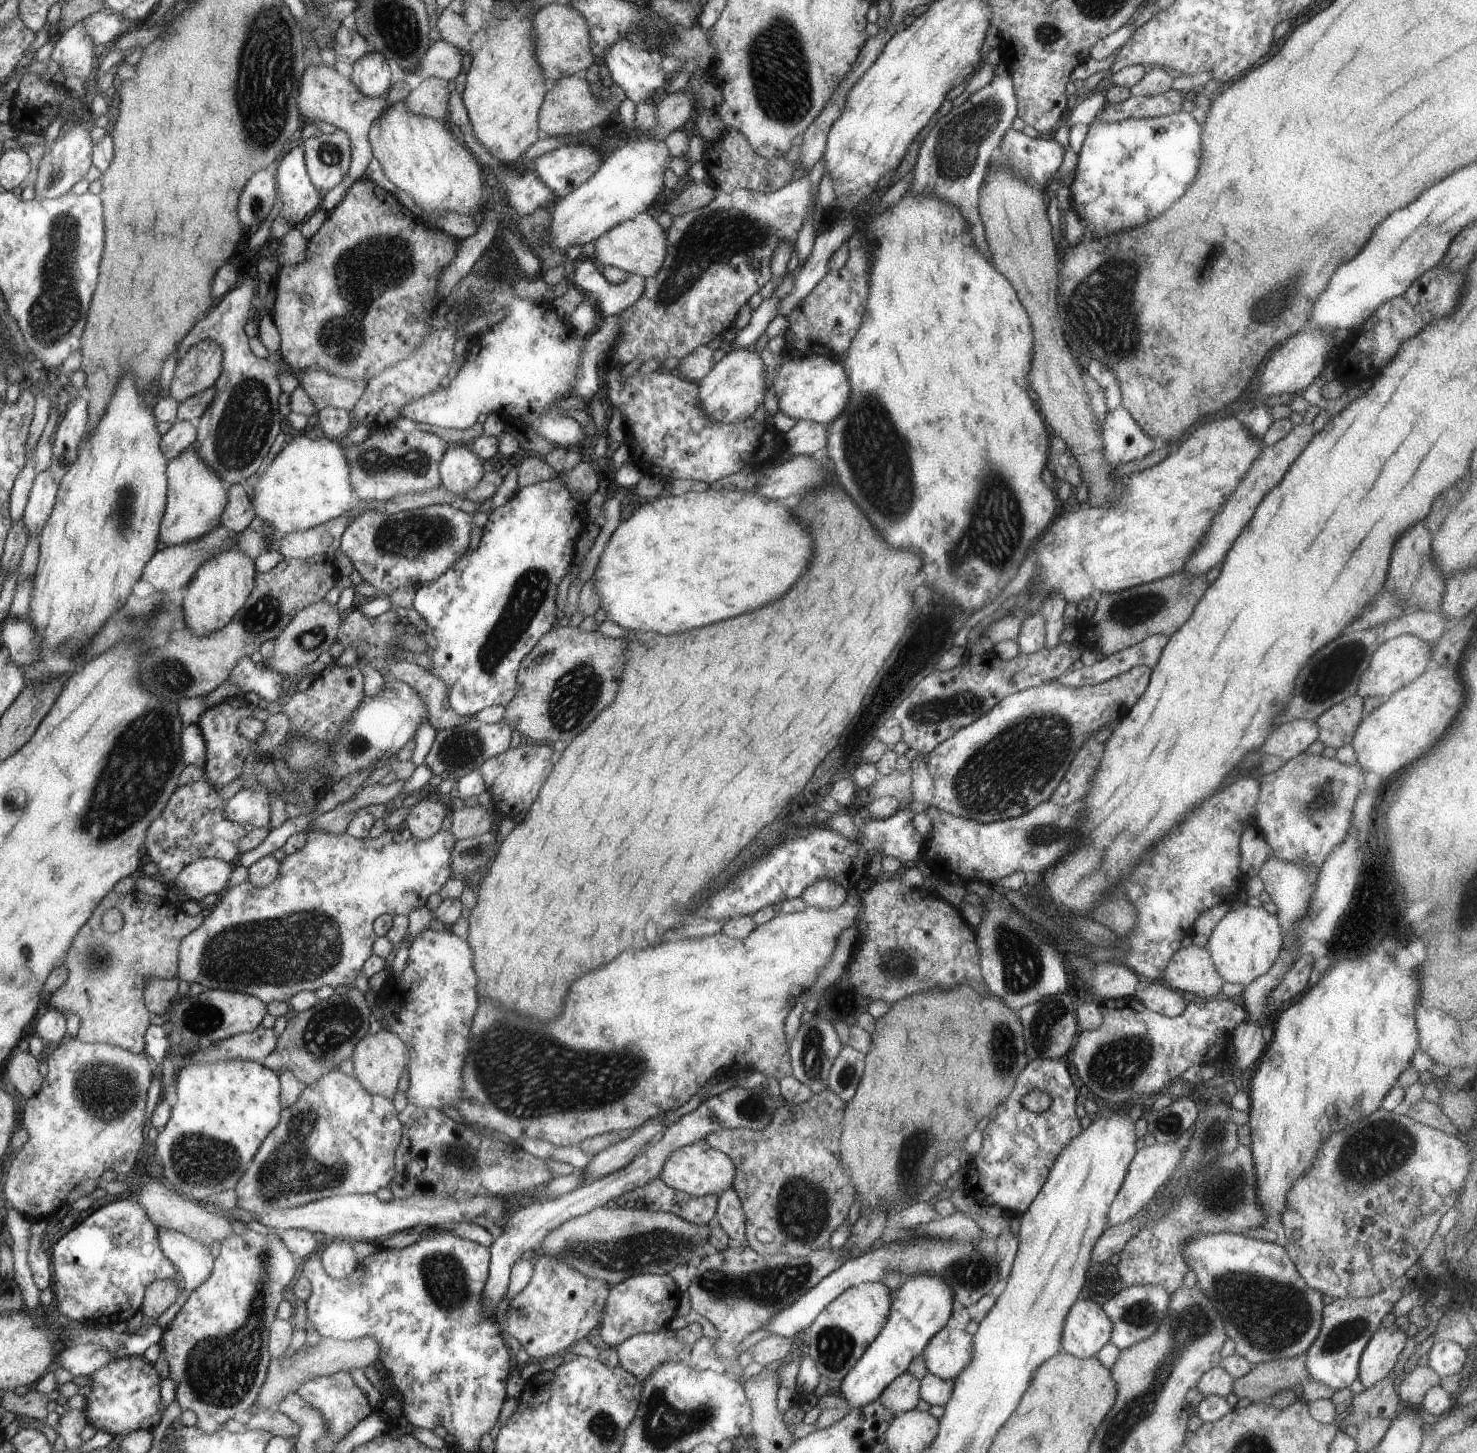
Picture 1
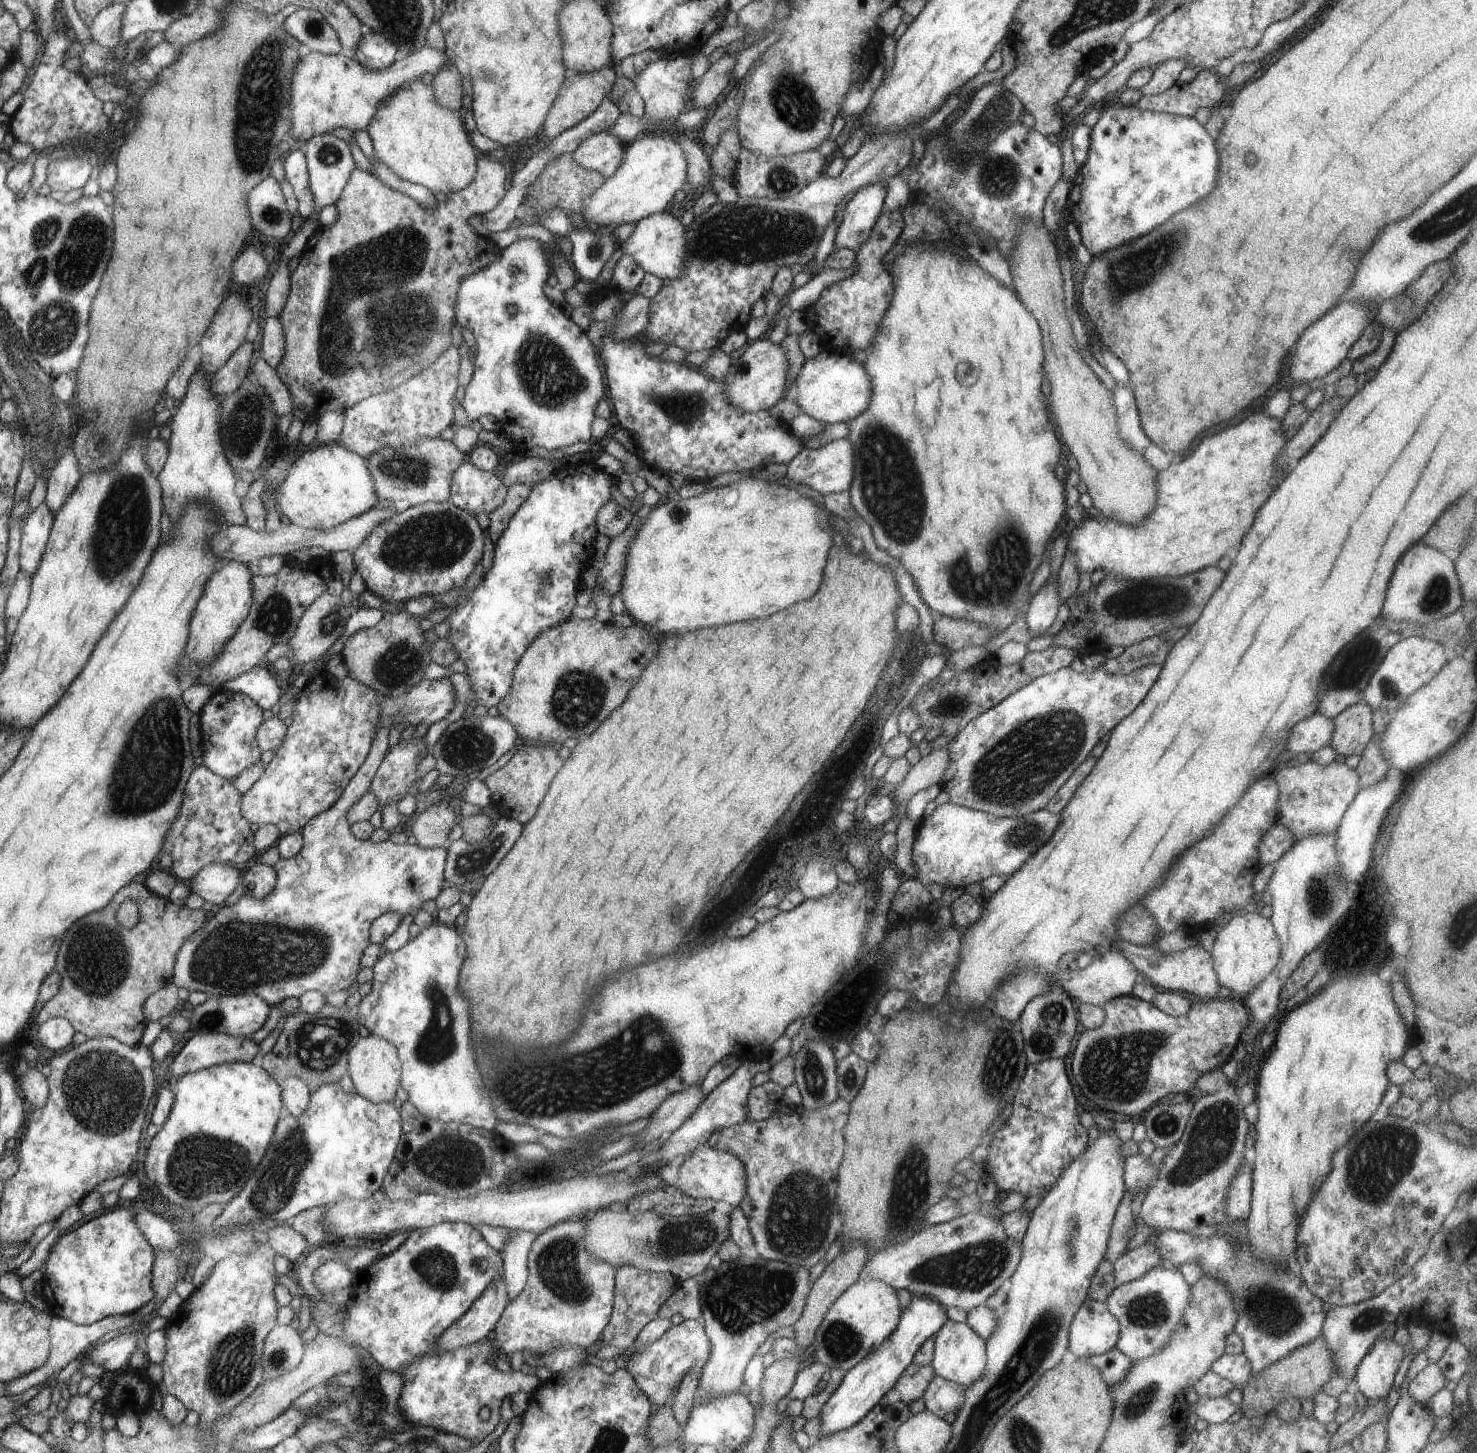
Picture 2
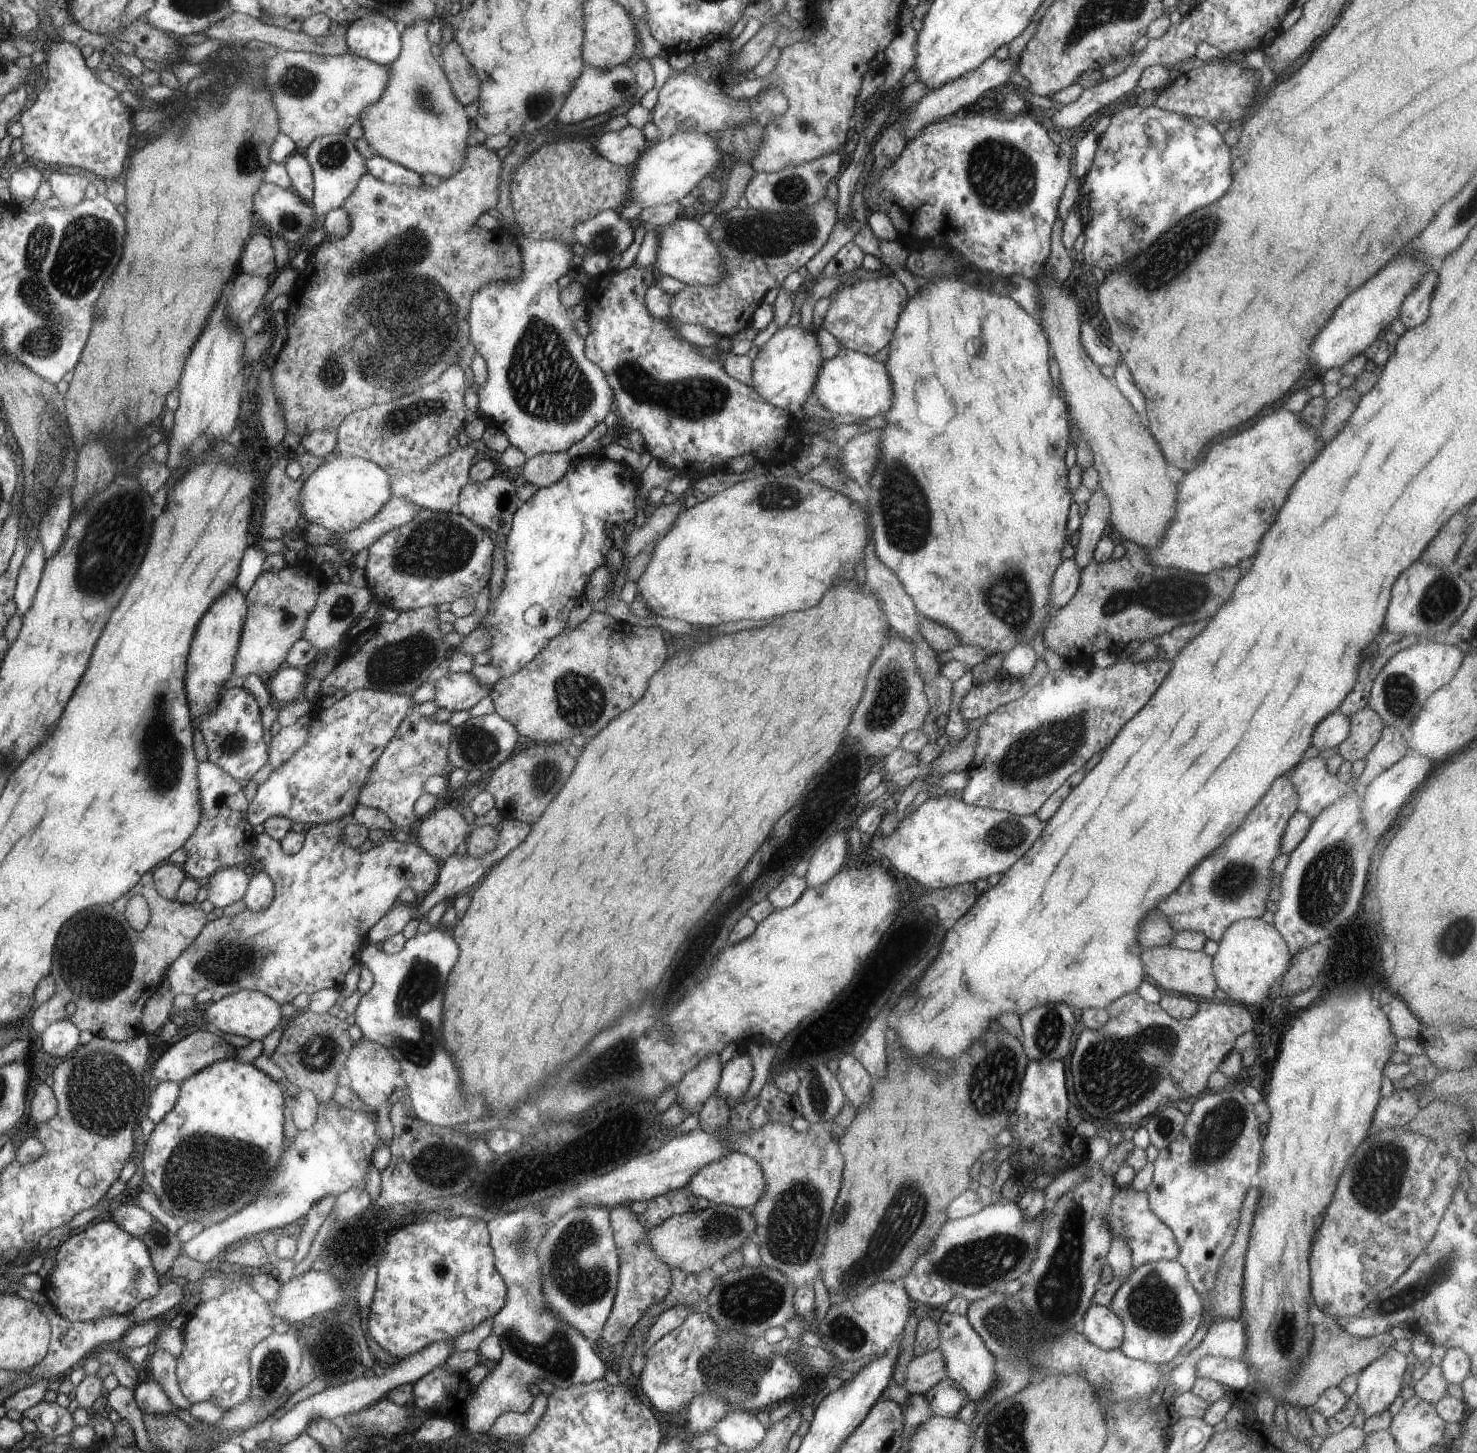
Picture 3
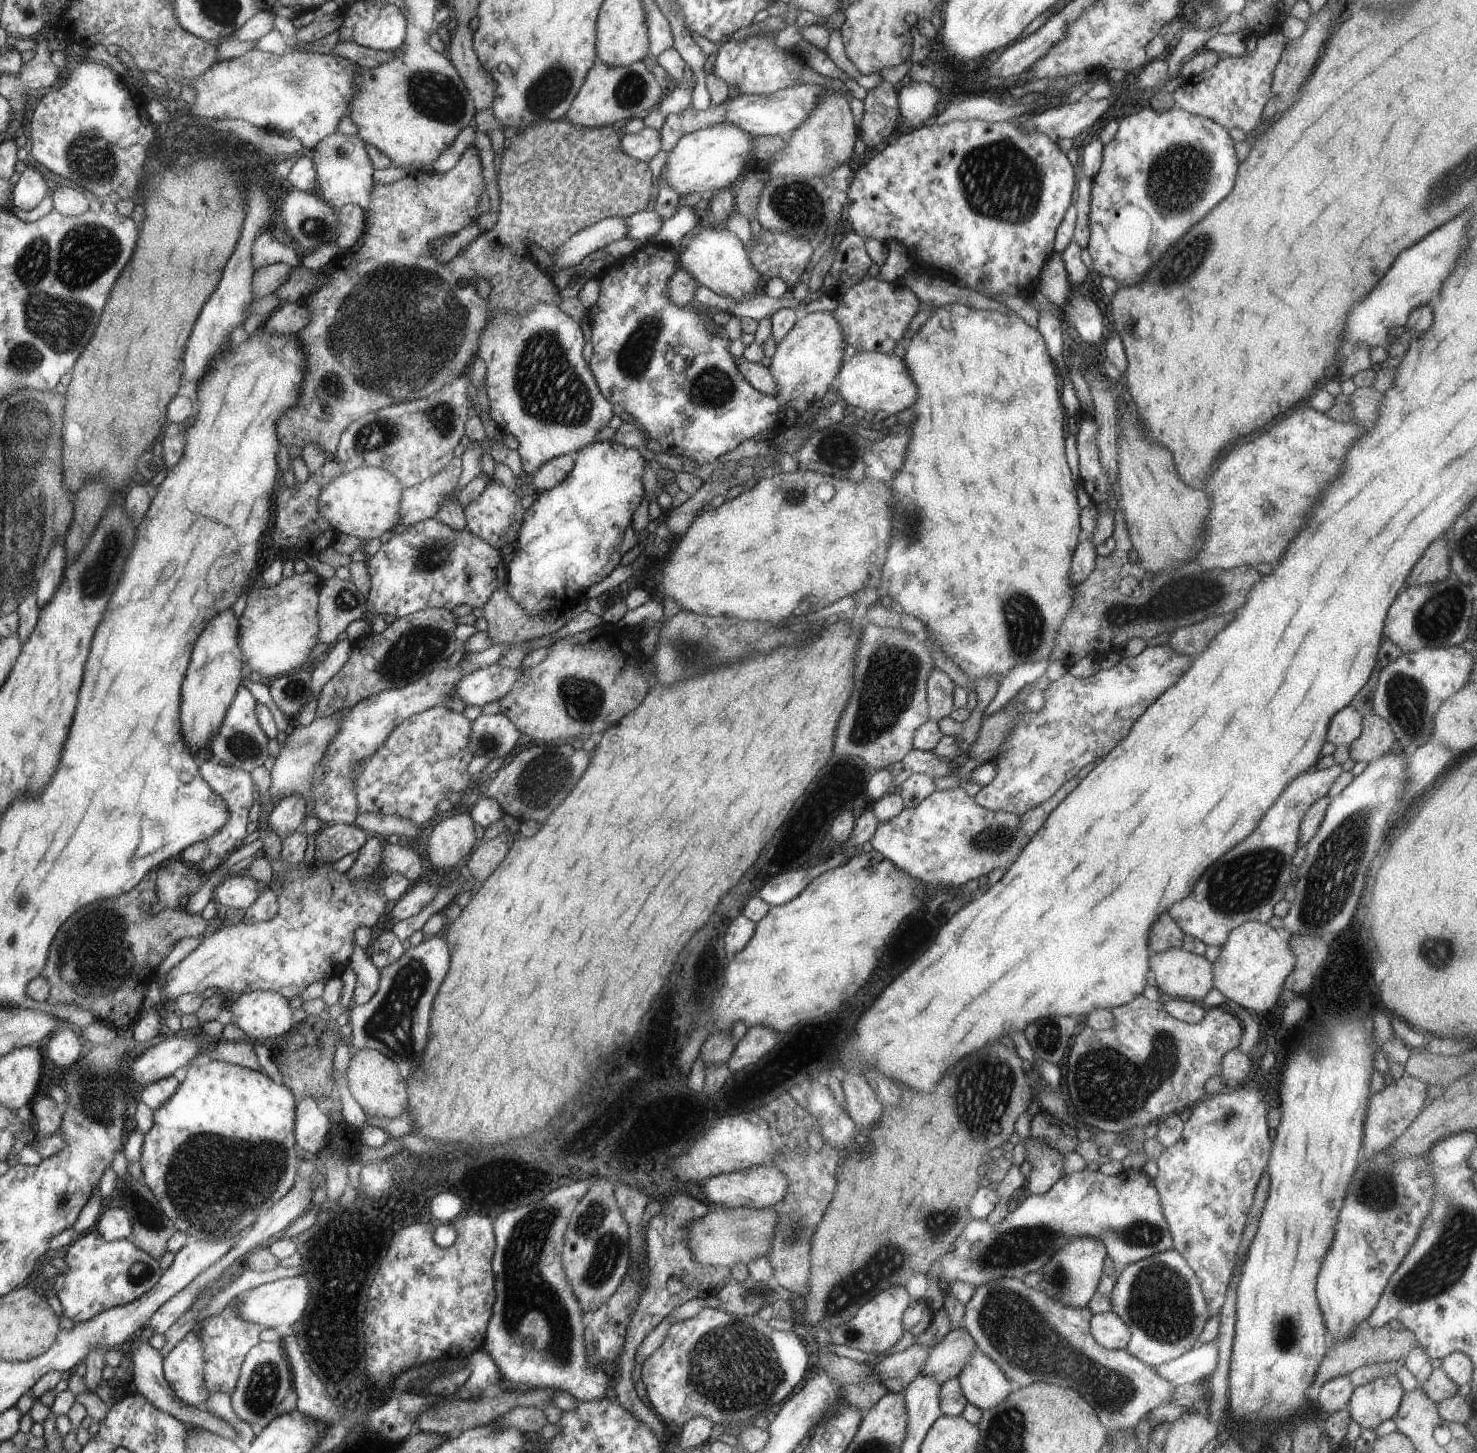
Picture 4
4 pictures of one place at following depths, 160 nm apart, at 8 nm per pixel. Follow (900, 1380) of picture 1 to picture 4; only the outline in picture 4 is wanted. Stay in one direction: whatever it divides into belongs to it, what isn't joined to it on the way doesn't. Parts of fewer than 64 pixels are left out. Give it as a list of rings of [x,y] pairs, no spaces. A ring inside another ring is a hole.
[[[963,1327],[953,1329],[942,1342],[928,1352],[926,1364],[922,1366],[920,1375],[934,1378],[940,1384],[958,1379],[958,1374],[970,1360],[974,1348],[977,1348],[976,1342],[968,1330]]]

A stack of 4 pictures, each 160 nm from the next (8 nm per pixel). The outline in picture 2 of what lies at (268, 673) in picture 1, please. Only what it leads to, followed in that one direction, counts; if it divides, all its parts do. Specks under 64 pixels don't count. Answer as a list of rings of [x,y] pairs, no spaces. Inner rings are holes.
[[[254,667],[249,673],[226,681],[222,690],[240,692],[257,702],[261,708],[270,708],[279,701],[282,693],[271,668]]]

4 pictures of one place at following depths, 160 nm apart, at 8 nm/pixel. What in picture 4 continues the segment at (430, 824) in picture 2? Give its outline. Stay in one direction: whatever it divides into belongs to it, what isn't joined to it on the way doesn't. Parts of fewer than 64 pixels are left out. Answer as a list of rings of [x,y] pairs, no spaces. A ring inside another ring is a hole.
[[[452,814],[434,826],[426,851],[434,868],[454,868],[478,842],[471,816]]]

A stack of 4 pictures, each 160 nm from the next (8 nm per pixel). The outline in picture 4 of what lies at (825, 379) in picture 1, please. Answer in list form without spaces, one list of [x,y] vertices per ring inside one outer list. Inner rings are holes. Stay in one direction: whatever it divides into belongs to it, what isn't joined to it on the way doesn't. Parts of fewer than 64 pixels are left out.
[[[856,351],[856,354],[843,360],[842,368],[838,370],[836,388],[846,406],[864,409],[871,421],[896,415],[916,402],[914,380],[906,370],[904,360],[896,354]]]

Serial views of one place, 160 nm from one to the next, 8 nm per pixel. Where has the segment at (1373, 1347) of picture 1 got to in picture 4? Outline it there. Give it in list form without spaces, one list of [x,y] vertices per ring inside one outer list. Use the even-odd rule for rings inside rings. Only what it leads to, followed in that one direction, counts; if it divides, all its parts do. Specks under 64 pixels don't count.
[[[1396,1373],[1384,1378],[1374,1378],[1369,1384],[1354,1390],[1348,1405],[1350,1417],[1352,1421],[1362,1426],[1362,1429],[1377,1430],[1384,1421],[1395,1417],[1404,1394],[1405,1391]]]

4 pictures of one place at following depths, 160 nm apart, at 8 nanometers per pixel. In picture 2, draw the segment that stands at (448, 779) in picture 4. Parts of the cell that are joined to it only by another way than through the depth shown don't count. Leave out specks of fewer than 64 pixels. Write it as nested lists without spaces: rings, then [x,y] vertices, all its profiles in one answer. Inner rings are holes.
[[[407,732],[400,740],[400,742],[392,748],[390,752],[386,753],[380,768],[378,768],[377,773],[374,775],[372,785],[369,792],[372,793],[378,801],[380,808],[382,808],[382,828],[384,830],[394,830],[398,824],[402,824],[404,816],[398,812],[398,803],[396,801],[398,796],[404,797],[407,794],[407,791],[411,790],[412,784],[416,780],[420,780],[420,774],[416,772],[420,760],[423,759],[422,752],[426,748],[425,737],[416,738],[414,737],[415,732]]]

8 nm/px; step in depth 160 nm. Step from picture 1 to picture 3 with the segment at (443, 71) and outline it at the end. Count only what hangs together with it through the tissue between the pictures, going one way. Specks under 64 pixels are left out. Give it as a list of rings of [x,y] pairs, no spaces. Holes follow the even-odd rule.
[[[276,51],[257,72],[265,74],[267,86],[272,90],[273,101],[277,108],[279,130],[289,136],[297,148],[306,150],[316,138],[324,135],[344,135],[355,122],[360,122],[363,112],[384,94],[390,78],[389,67],[379,65],[370,59],[354,53],[342,56],[317,55],[306,51]]]

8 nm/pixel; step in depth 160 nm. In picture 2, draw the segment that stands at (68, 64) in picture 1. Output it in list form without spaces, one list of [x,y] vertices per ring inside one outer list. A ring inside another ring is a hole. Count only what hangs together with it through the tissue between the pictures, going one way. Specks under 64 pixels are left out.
[[[116,1],[97,14],[89,28],[91,39],[102,46],[115,48],[120,44],[122,17],[127,3]]]

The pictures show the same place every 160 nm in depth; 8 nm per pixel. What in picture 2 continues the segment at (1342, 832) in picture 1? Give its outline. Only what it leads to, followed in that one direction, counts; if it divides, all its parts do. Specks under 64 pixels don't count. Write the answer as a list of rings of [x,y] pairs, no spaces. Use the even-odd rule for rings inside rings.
[[[1314,761],[1292,766],[1283,764],[1272,776],[1279,786],[1277,822],[1291,830],[1295,842],[1304,837],[1336,831],[1346,809],[1361,789],[1359,774],[1336,761],[1329,765]]]

